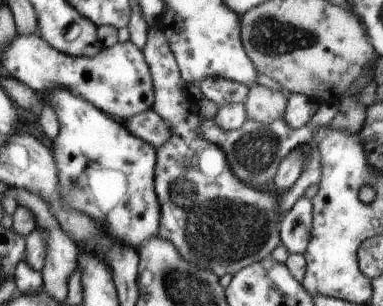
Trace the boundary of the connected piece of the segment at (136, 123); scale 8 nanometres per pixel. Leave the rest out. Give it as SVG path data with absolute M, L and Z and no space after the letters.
M153 110L141 112L141 116L133 116L127 122L123 122L125 130L135 136L137 140L143 140L145 144L149 144L153 150L169 144L171 140L171 126Z

